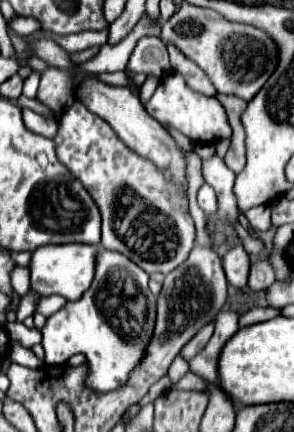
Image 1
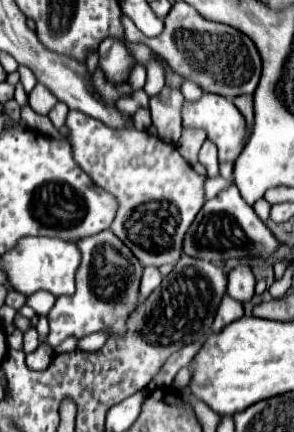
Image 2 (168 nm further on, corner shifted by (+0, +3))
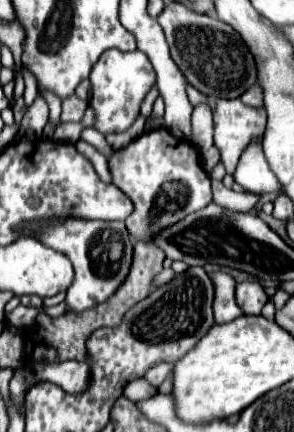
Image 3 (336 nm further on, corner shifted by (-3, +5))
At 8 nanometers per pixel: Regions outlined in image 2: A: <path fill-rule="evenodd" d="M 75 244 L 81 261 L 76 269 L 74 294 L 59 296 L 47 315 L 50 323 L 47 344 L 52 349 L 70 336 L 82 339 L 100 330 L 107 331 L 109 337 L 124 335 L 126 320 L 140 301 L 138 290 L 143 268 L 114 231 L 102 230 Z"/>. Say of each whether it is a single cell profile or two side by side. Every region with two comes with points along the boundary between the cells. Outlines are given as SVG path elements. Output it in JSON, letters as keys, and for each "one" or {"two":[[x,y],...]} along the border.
{"A":"one"}

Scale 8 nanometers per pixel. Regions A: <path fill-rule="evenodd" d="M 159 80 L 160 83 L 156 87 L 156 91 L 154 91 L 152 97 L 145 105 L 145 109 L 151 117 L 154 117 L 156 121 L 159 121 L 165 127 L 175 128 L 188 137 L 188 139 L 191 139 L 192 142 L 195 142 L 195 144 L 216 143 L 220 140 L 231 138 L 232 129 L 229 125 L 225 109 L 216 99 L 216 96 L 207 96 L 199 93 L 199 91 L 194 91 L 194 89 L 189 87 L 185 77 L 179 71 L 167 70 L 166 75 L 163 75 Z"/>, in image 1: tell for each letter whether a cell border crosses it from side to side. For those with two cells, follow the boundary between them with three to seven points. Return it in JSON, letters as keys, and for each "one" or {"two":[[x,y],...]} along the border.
{"A":"one"}

